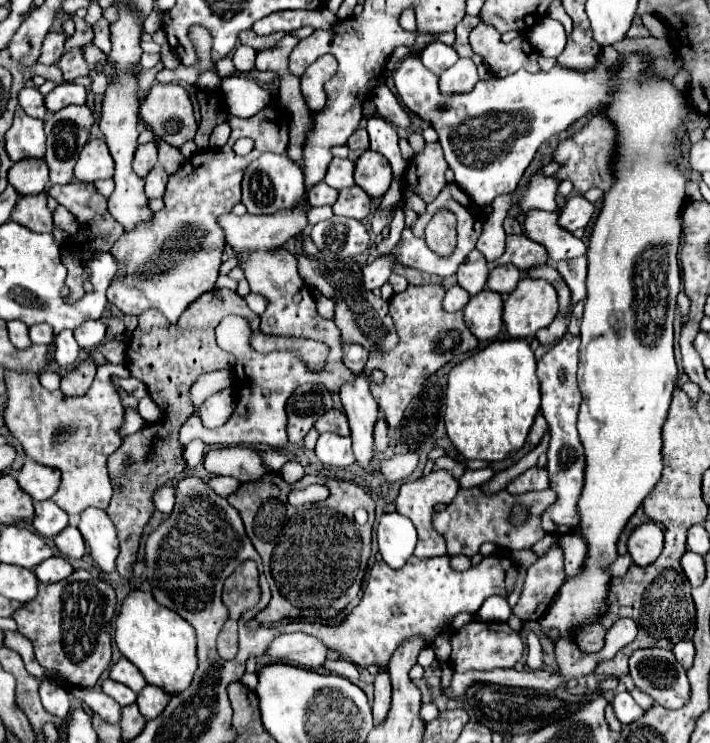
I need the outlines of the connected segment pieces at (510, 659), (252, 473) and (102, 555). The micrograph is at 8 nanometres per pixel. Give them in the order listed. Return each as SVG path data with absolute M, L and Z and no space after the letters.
M472 621L454 633L450 643L452 643L450 665L458 673L464 673L470 669L490 671L490 669L498 669L498 667L514 667L514 663L522 657L522 651L524 651L522 637L516 631L510 631L510 627L506 623Z
M244 445L226 447L226 449L218 449L218 447L210 449L204 455L204 469L212 475L228 473L236 477L238 481L256 481L266 473L258 453Z
M86 509L80 515L78 529L90 547L90 555L102 573L112 573L116 569L114 561L118 557L118 537L114 523L108 519L106 511Z

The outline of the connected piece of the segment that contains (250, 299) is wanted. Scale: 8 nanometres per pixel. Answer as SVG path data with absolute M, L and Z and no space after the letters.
M248 293L246 297L246 303L248 303L248 307L256 313L256 315L262 315L264 313L264 309L266 309L266 299L262 297L262 295L256 295L256 293Z

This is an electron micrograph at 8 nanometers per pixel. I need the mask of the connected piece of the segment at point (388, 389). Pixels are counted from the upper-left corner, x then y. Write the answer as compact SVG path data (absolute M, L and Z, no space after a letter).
M422 285L422 287L408 287L404 293L398 293L390 299L390 315L394 319L400 343L388 351L384 357L370 357L366 363L366 373L374 367L386 373L386 383L382 387L370 383L372 395L378 407L384 411L388 427L398 427L408 403L420 393L422 383L428 375L438 371L442 365L452 361L454 355L462 355L474 351L478 339L470 333L464 323L464 313L454 311L448 313L442 309L444 289L440 285Z

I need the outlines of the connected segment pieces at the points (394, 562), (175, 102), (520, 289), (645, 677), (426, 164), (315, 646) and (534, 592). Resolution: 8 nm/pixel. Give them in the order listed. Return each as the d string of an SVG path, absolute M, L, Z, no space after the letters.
M384 513L380 517L376 533L382 559L390 567L400 569L408 561L408 557L413 555L418 540L414 525L400 513Z
M152 85L140 107L140 117L174 147L192 141L198 127L192 99L182 85Z
M524 277L504 299L504 325L510 337L526 339L548 327L558 315L556 289L544 279Z
M658 647L634 651L634 655L630 657L630 677L640 691L650 695L658 705L666 709L678 709L690 699L690 683L686 677L686 669L676 661L672 651Z
M438 141L426 143L424 151L414 155L408 171L414 171L414 173L410 173L410 177L416 175L414 191L420 193L420 197L426 203L434 201L434 197L438 197L438 193L442 191L442 185L446 183L446 179L444 179L446 169L448 169L448 165L444 161L442 147Z
M290 633L290 635L278 635L272 645L268 647L266 655L270 661L282 661L288 665L298 665L304 669L314 669L328 673L322 665L326 661L328 649L326 645L312 635L306 633Z
M552 545L550 551L536 559L528 569L524 591L514 607L514 615L522 621L538 621L550 607L552 597L564 583L562 549Z

